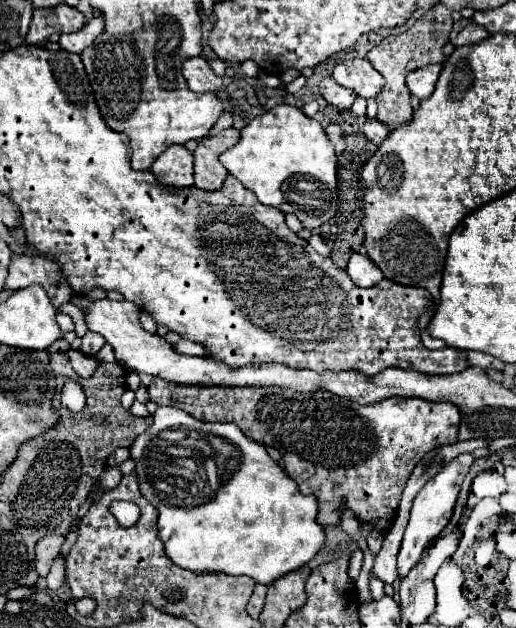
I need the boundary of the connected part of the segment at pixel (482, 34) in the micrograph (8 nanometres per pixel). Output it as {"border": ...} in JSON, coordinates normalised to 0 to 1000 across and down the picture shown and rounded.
{"border":[[[911,30],[911,33],[899,37],[895,46],[872,53],[872,68],[876,68],[880,75],[891,75],[891,72],[915,72],[915,68],[934,65],[934,62],[942,62],[942,59],[946,59],[946,49],[942,49],[938,43],[926,43],[926,40]]]}

